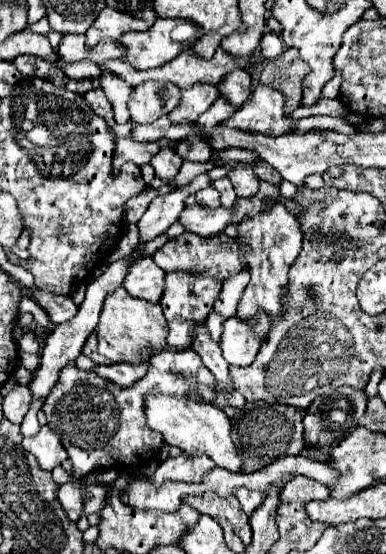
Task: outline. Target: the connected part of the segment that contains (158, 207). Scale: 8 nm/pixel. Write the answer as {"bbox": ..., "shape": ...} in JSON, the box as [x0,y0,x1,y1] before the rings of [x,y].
{"bbox":[138,171,210,241],"shape":[[[208,171],[196,175],[188,185],[176,187],[176,191],[170,191],[166,195],[156,197],[142,219],[138,221],[140,227],[140,239],[142,241],[152,241],[156,235],[164,233],[172,223],[178,221],[180,213],[184,211],[184,199],[188,195],[194,195],[200,189],[206,189],[210,185]]]}

